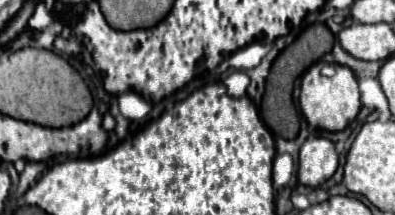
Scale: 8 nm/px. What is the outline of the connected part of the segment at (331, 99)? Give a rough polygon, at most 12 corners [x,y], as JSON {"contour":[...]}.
{"contour":[[315,63],[301,79],[299,107],[321,131],[343,131],[359,113],[349,67],[321,77]]}

